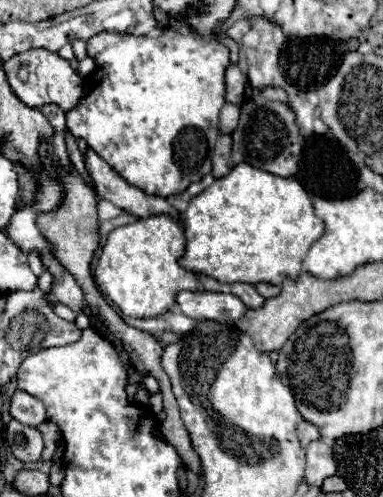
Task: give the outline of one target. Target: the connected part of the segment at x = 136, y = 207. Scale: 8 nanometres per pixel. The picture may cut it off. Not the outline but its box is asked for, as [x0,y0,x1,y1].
[84,147,182,225]

